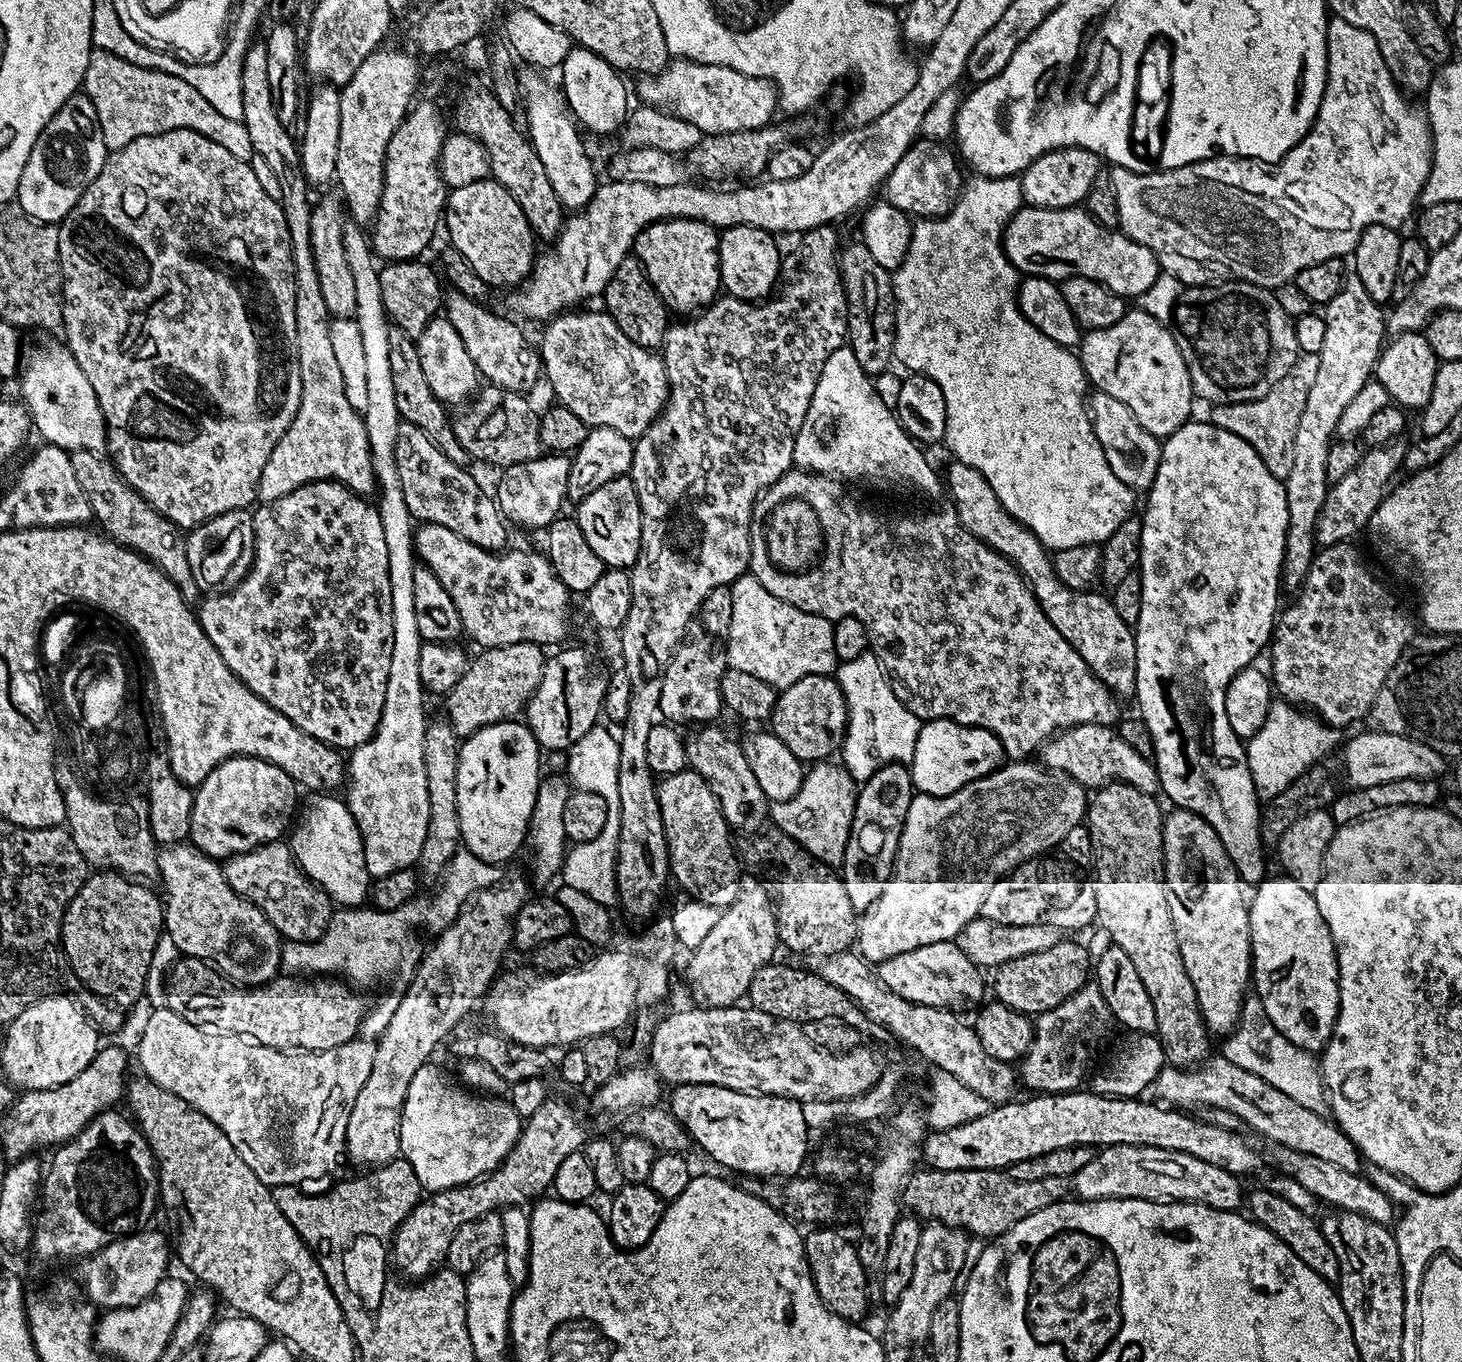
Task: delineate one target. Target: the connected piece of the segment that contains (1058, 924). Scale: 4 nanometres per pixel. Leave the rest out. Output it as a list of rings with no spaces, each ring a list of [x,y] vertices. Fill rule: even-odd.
[[[1081,826],[1070,830],[1068,837],[1064,839],[1055,850],[1049,850],[1041,855],[1033,856],[1031,860],[1024,861],[1024,863],[1017,866],[1013,872],[1006,873],[1002,879],[998,882],[994,882],[994,886],[990,886],[990,890],[986,893],[986,902],[982,902],[980,916],[995,924],[1005,924],[1006,926],[1048,924],[1051,928],[1059,928],[1061,930],[1067,930],[1067,928],[1084,928],[1088,923],[1093,923],[1093,921],[1096,920],[1096,877],[1094,875],[1094,865],[1092,862],[1092,839],[1088,836],[1087,827]]]

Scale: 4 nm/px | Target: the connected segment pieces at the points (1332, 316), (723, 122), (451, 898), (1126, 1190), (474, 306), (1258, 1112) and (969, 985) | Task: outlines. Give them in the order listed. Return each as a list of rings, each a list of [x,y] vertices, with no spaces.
[[[1354,274],[1345,279],[1342,290],[1328,301],[1322,315],[1326,322],[1326,338],[1320,351],[1318,375],[1310,395],[1306,397],[1302,419],[1298,421],[1298,434],[1294,434],[1294,466],[1284,481],[1288,529],[1282,584],[1285,589],[1291,590],[1299,589],[1318,551],[1316,523],[1330,487],[1330,453],[1337,435],[1338,420],[1358,390],[1373,379],[1376,359],[1386,343],[1385,309],[1376,304],[1370,294],[1366,294],[1366,286],[1362,286]]]
[[[676,58],[656,75],[640,76],[637,81],[636,92],[645,105],[652,105],[675,116],[684,117],[709,136],[719,132],[741,132],[769,127],[773,123],[772,115],[778,112],[778,93],[771,80],[765,76],[747,76],[730,66],[699,64],[693,60]]]
[[[461,846],[439,881],[441,884],[436,897],[429,904],[416,905],[416,902],[409,902],[393,912],[378,912],[372,906],[341,907],[333,911],[332,921],[318,939],[311,940],[309,944],[293,940],[281,947],[280,962],[283,971],[288,974],[303,974],[308,978],[335,974],[349,985],[364,989],[394,975],[400,967],[415,969],[422,955],[421,949],[416,949],[416,931],[420,924],[431,934],[445,932],[460,915],[464,905],[476,893],[484,891],[480,884],[484,884],[486,863]]]
[[[1109,1144],[1101,1147],[1099,1151],[1093,1155],[1090,1162],[1086,1162],[1086,1166],[1082,1166],[1082,1170],[1078,1170],[1076,1176],[1071,1177],[1071,1187],[1074,1189],[1075,1195],[1081,1200],[1159,1200],[1161,1202],[1179,1202],[1181,1204],[1201,1204],[1207,1208],[1214,1210],[1222,1210],[1223,1212],[1235,1212],[1245,1203],[1245,1189],[1240,1189],[1242,1184],[1241,1177],[1234,1175],[1232,1172],[1222,1170],[1222,1166],[1214,1166],[1210,1162],[1202,1162],[1202,1158],[1194,1158],[1194,1154],[1186,1154],[1178,1150],[1162,1150],[1154,1146],[1130,1146],[1129,1144]]]
[[[455,290],[449,291],[442,300],[442,312],[447,316],[450,326],[458,330],[466,346],[466,354],[474,358],[474,366],[481,377],[484,376],[489,385],[505,388],[511,392],[527,393],[527,388],[536,384],[536,379],[542,376],[542,361],[539,351],[528,345],[524,332],[512,320],[504,316],[495,316],[487,312],[479,300],[472,300],[469,296],[462,295]]]
[[[1222,1054],[1209,1055],[1203,1064],[1197,1064],[1194,1068],[1164,1067],[1156,1076],[1154,1092],[1161,1096],[1157,1097],[1165,1105],[1177,1110],[1226,1110],[1237,1116],[1245,1129],[1253,1128],[1260,1135],[1274,1140],[1272,1142],[1281,1148],[1314,1154],[1325,1162],[1334,1162],[1334,1166],[1342,1166],[1342,1170],[1361,1171],[1360,1152],[1352,1145],[1348,1135],[1327,1115],[1306,1110],[1306,1106],[1289,1098],[1283,1087],[1262,1082],[1258,1074],[1250,1074],[1250,1070],[1234,1066],[1234,1062],[1230,1062]]]
[[[950,940],[930,942],[930,946],[918,946],[918,950],[884,960],[883,963],[875,965],[874,975],[891,992],[898,994],[898,998],[906,998],[906,1002],[914,1002],[922,1006],[949,1010],[972,1007],[975,1009],[985,999],[983,998],[984,988],[986,992],[985,973],[979,964],[975,964],[960,949],[959,943]]]

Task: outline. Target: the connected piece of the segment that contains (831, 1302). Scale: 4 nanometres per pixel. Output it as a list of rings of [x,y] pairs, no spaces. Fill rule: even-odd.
[[[816,1226],[812,1233],[804,1236],[804,1253],[810,1266],[810,1274],[814,1278],[814,1286],[822,1298],[822,1302],[834,1314],[843,1320],[863,1321],[868,1312],[868,1283],[870,1277],[862,1266],[862,1258],[857,1245],[852,1244],[844,1236],[839,1236],[832,1226]]]

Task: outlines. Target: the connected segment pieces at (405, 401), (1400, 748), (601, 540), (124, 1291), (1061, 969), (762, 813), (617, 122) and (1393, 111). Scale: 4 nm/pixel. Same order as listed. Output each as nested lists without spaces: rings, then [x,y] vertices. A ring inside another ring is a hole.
[[[395,326],[388,329],[388,341],[390,342],[390,375],[394,381],[394,402],[398,402],[401,421],[422,429],[430,438],[430,442],[434,442],[434,446],[438,446],[438,450],[442,450],[442,454],[450,458],[450,462],[461,466],[467,465],[470,457],[462,442],[458,442],[454,434],[450,415],[448,416],[449,409],[432,393],[429,384],[426,383],[426,374],[422,374],[422,362],[418,358],[416,341]]]
[[[1363,730],[1344,748],[1344,776],[1354,788],[1378,786],[1382,782],[1394,782],[1398,778],[1418,778],[1419,780],[1436,780],[1444,772],[1446,757],[1438,754],[1430,746],[1414,738],[1398,734],[1382,734]]]
[[[619,476],[606,486],[598,486],[586,499],[579,501],[574,519],[582,530],[586,542],[590,542],[590,550],[602,558],[608,568],[631,569],[640,553],[642,538],[642,514],[636,488],[628,476]]]
[[[137,1230],[131,1236],[107,1244],[83,1261],[83,1295],[97,1309],[129,1308],[138,1306],[154,1294],[154,1290],[166,1276],[168,1268],[168,1240],[160,1232]]]
[[[1061,938],[1057,944],[1050,946],[1050,950],[1042,950],[1038,954],[1026,954],[1026,958],[1014,958],[1014,962],[1006,962],[1001,968],[995,969],[996,981],[991,981],[990,988],[996,991],[995,999],[999,1003],[1010,1006],[1014,1010],[1025,1014],[1039,1014],[1066,1002],[1083,984],[1090,980],[1090,960],[1088,964],[1088,952],[1080,944],[1068,938]]]
[[[704,726],[693,740],[687,741],[688,768],[704,779],[706,786],[718,798],[718,806],[726,818],[729,829],[733,833],[745,832],[751,838],[761,831],[770,820],[770,801],[762,794],[762,786],[758,786],[758,778],[754,778],[754,770],[750,770],[750,762],[746,758],[743,747],[735,744],[720,726]]]
[[[573,46],[566,54],[558,75],[564,83],[562,93],[567,101],[567,109],[578,121],[581,129],[589,128],[600,136],[606,135],[607,132],[616,134],[621,131],[626,117],[624,111],[629,107],[628,92],[620,81],[623,80],[621,73],[611,68],[605,60],[597,60],[590,50]]]
[[[1332,16],[1326,30],[1326,50],[1328,51],[1328,77],[1322,94],[1322,102],[1318,106],[1316,121],[1312,123],[1312,129],[1275,164],[1220,154],[1213,159],[1200,160],[1197,164],[1187,164],[1181,168],[1147,172],[1135,172],[1129,168],[1118,167],[1111,169],[1114,198],[1118,202],[1119,231],[1129,236],[1134,242],[1150,249],[1156,256],[1156,261],[1160,263],[1161,269],[1180,279],[1181,285],[1207,286],[1213,282],[1242,280],[1246,284],[1257,284],[1259,288],[1275,290],[1282,284],[1295,281],[1299,272],[1316,264],[1313,260],[1296,260],[1296,226],[1298,224],[1302,228],[1314,228],[1320,232],[1340,232],[1342,236],[1346,234],[1350,238],[1348,242],[1356,244],[1365,228],[1369,228],[1372,224],[1399,229],[1400,223],[1411,214],[1412,207],[1417,207],[1420,193],[1424,191],[1424,183],[1428,181],[1428,175],[1432,169],[1432,138],[1425,113],[1415,112],[1403,100],[1405,97],[1401,89],[1397,88],[1396,79],[1390,74],[1382,58],[1382,50],[1378,50],[1378,42],[1374,34],[1366,34],[1366,30],[1358,30],[1358,26],[1350,26],[1350,22]]]

